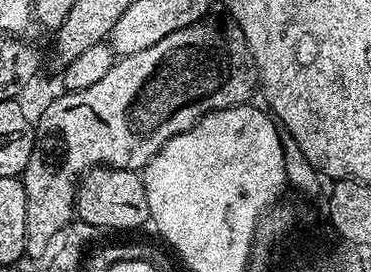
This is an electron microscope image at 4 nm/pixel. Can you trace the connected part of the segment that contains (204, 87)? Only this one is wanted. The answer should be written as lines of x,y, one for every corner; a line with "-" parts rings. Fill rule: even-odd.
203,20
201,22
193,22
188,28
180,28
176,32
172,32
172,36
164,36
164,40
159,40
156,44
152,44
152,48
144,48
144,52
136,52
135,54
127,54
119,57
112,68
108,68
108,72
104,72
101,80
96,80
96,84
92,84
89,88
80,88
69,92
62,92
59,98
54,98
42,110
42,115
36,118
34,128
34,143
32,144
32,156
28,156
28,164
24,168
24,172
20,176
22,187
24,188
24,196
26,197
26,254
37,256
49,247
50,243
57,238
60,231
64,229
68,223
75,221
76,207
74,205
74,195
76,187
83,174
87,170
95,166
115,166
117,170
137,170
141,171
152,160
152,156
156,156
156,152
160,152
160,148
164,148
164,144
168,144
168,140
172,136
176,136
180,132
188,132
188,128
192,128
205,114
211,110
223,110
224,108
232,108
233,106
241,106
251,101
250,93
255,93
256,87
259,85
258,69
254,63
252,52
248,48
248,44
244,40
244,32
240,32
240,28
226,22
210,22
211,20

